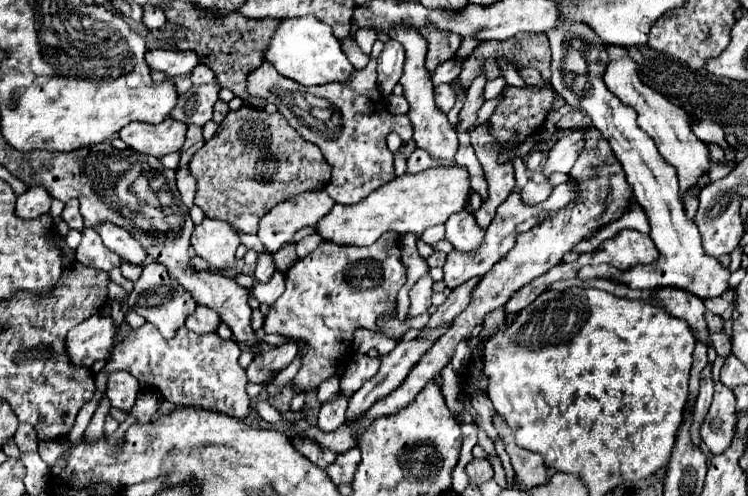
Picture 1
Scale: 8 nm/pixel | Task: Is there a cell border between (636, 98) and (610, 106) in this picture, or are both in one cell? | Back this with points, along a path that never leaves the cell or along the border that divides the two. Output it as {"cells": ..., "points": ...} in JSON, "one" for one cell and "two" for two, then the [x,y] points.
{"cells":"two","points":[[605,45],[609,59],[603,76],[606,87],[624,105],[632,107],[636,111],[640,129],[645,131],[654,140],[660,155],[676,168]]}

